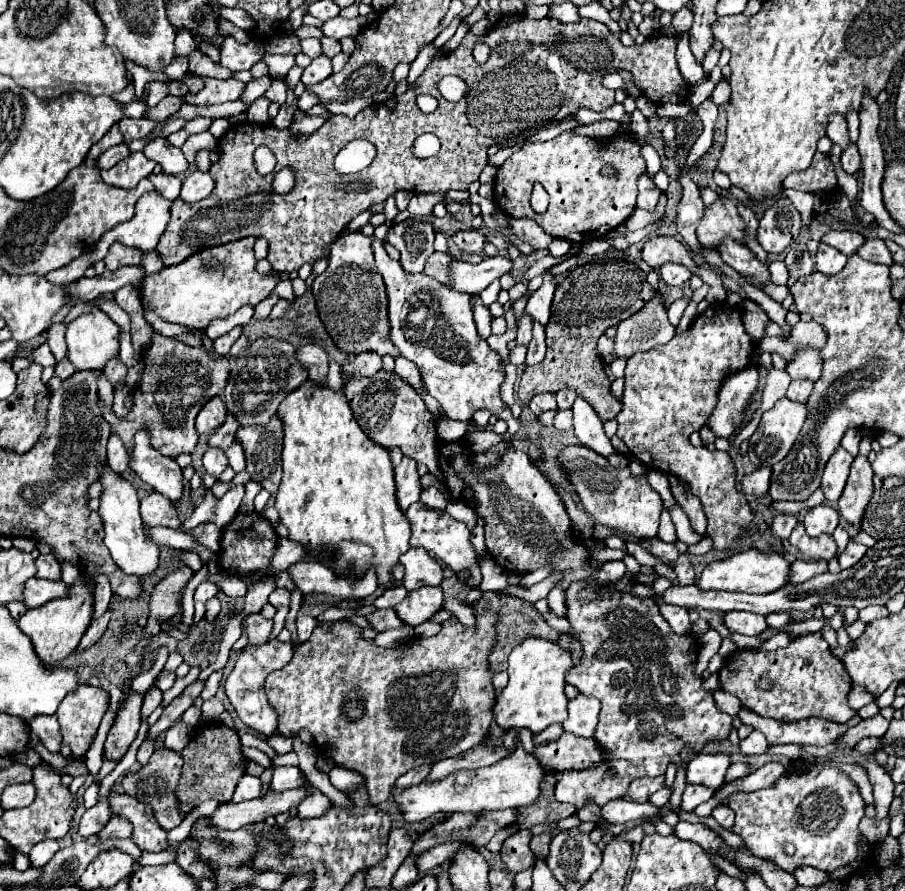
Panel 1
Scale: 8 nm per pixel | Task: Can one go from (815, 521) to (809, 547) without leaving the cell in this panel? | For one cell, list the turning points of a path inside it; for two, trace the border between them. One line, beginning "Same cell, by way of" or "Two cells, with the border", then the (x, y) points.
Two cells, with the border (803, 523), (805, 531), (808, 533), (808, 536), (818, 537), (822, 534), (832, 535)

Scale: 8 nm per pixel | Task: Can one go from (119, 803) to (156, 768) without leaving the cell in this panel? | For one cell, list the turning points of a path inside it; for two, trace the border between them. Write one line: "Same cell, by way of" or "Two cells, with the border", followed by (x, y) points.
Two cells, with the border (125, 793), (152, 808), (154, 818), (167, 831)

